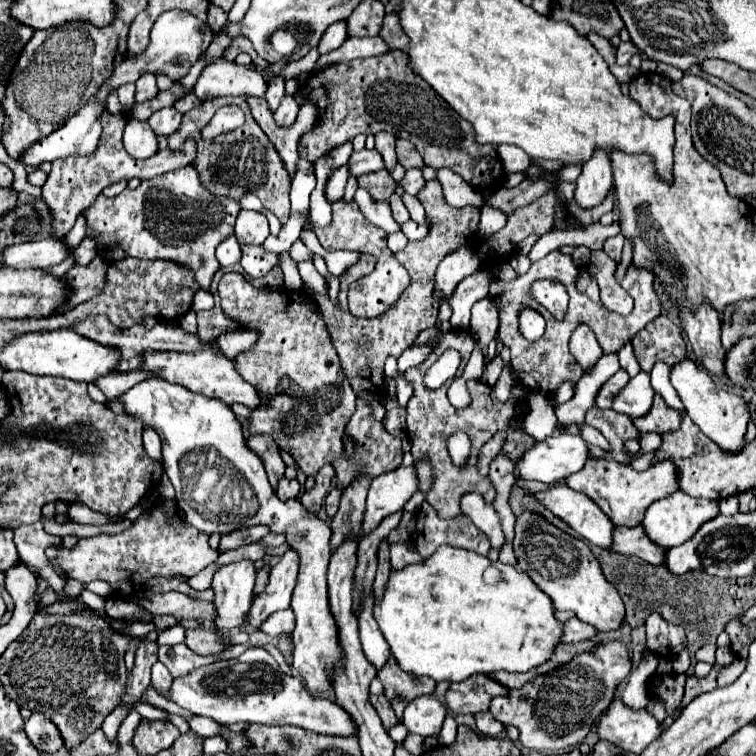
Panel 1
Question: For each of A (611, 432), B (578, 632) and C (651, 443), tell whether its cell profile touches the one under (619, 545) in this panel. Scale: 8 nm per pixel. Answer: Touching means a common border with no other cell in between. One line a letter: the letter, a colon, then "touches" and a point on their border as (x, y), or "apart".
A: apart
B: apart
C: apart

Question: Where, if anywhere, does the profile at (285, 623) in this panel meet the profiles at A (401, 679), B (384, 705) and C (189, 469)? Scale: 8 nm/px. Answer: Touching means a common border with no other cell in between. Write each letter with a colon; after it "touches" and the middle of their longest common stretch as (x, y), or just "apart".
A: apart
B: apart
C: touches (294, 619)

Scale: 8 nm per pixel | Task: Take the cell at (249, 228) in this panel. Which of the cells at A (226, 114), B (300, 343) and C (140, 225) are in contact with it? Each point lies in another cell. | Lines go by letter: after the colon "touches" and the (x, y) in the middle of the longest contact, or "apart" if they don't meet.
A: apart
B: apart
C: touches (235, 221)

